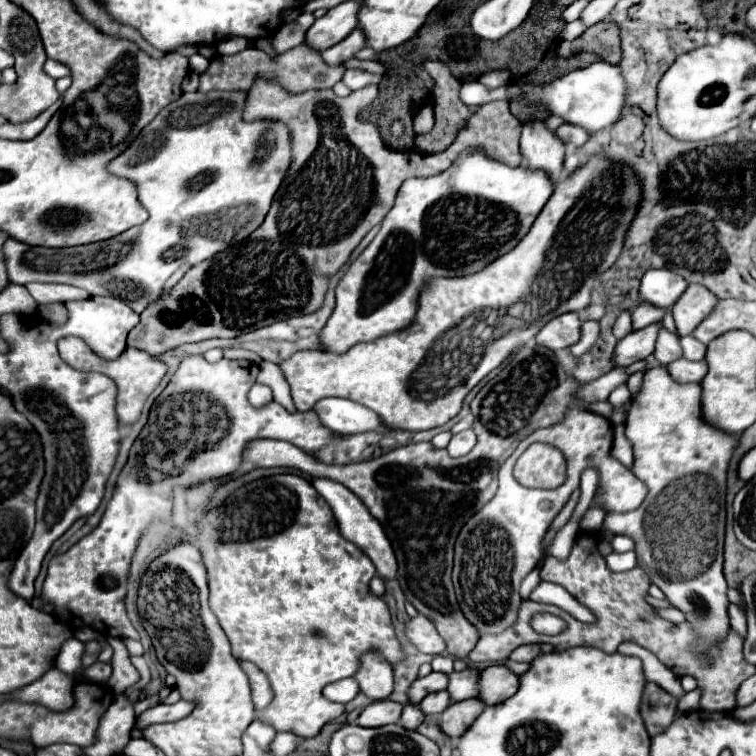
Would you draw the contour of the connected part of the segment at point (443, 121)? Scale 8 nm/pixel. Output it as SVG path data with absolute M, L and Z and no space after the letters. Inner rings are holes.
M426 60L421 64L421 67L424 68L427 73L435 81L435 87L433 87L433 99L435 99L435 125L429 133L423 133L415 139L415 147L421 151L421 153L439 153L439 151L445 151L455 135L461 131L461 127L465 127L465 121L477 111L475 107L467 107L459 101L459 89L461 89L461 81L457 81L449 67L445 67L445 63L441 61L431 61Z

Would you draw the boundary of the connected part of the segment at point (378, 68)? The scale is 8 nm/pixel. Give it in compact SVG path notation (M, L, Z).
M347 61L345 65L349 69L351 67L361 67L361 69L367 69L367 71L373 71L373 73L385 73L385 65L381 61Z

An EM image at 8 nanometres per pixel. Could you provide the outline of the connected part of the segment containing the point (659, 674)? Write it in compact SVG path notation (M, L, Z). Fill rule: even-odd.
M621 643L621 647L617 649L621 651L623 655L633 655L633 657L639 657L643 661L643 673L647 677L647 681L653 681L657 683L659 687L663 687L665 691L669 691L673 697L681 697L683 695L683 689L681 689L681 683L677 681L679 677L675 677L667 667L663 667L659 663L659 659L647 651L645 647L641 645L635 645L635 643Z

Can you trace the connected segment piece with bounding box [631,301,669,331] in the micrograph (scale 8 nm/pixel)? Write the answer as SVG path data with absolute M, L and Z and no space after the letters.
M641 301L635 311L633 311L633 329L643 329L655 321L661 321L665 315L669 313L669 309L661 309L661 307L653 307L653 303L645 303Z

